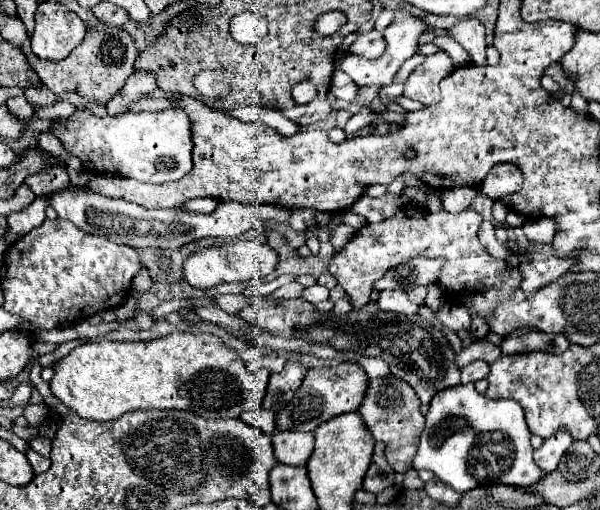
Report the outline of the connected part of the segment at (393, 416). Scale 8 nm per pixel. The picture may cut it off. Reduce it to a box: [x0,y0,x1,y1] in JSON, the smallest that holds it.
[359,374,425,474]

